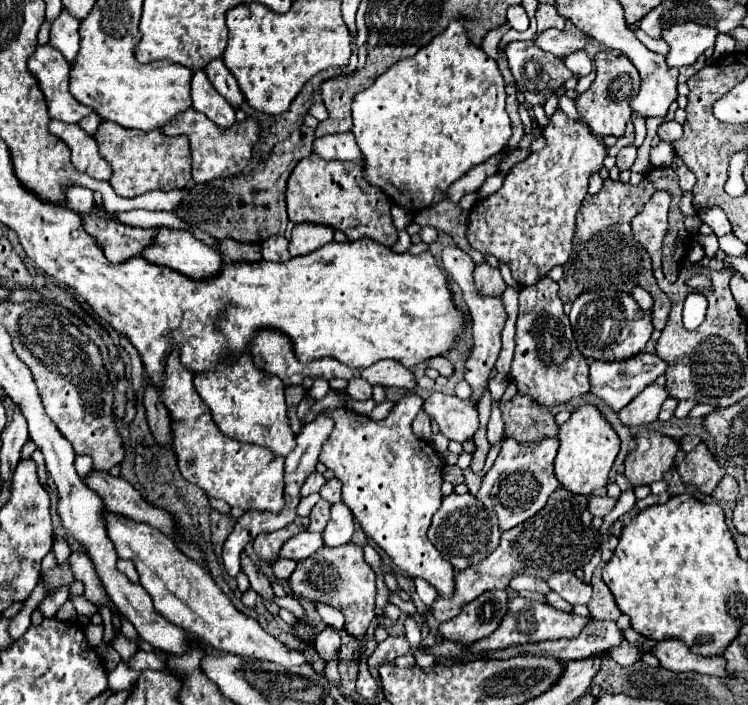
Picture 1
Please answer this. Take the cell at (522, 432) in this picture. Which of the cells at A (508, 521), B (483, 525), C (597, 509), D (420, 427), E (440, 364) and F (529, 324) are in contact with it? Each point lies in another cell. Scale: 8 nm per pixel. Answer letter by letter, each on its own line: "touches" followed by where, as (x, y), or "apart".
A: touches (530, 443)
B: apart
C: apart
D: apart
E: apart
F: touches (534, 401)

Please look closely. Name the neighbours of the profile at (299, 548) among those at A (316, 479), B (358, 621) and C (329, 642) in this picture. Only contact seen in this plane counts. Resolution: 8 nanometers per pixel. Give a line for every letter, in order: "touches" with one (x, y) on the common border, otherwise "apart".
A: apart
B: touches (310, 555)
C: apart

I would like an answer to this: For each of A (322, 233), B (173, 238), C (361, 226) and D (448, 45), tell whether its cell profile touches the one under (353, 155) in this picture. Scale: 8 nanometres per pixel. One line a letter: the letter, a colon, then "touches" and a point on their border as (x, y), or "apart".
A: apart
B: apart
C: touches (337, 160)
D: touches (358, 148)

